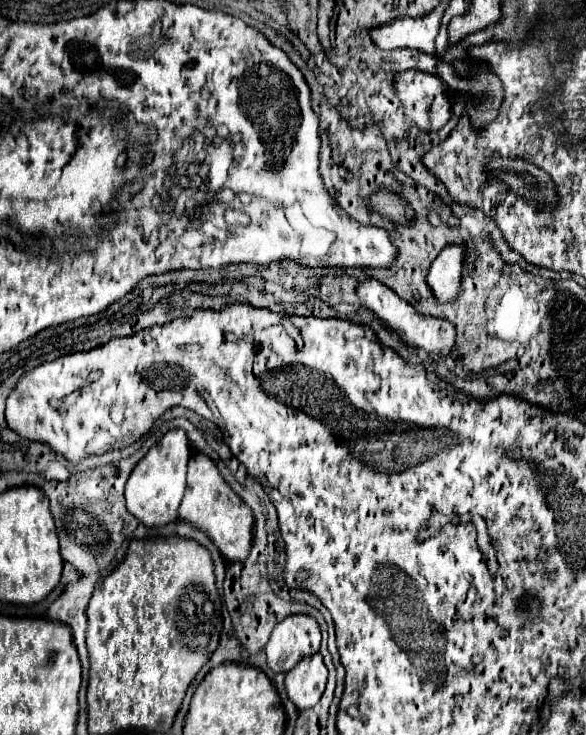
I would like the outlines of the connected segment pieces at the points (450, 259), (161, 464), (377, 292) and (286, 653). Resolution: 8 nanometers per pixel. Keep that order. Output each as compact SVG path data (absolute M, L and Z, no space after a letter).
M457 244L445 246L439 256L431 262L427 274L427 286L431 288L439 304L459 298L461 274L463 274L463 246Z
M171 430L161 438L157 446L147 452L147 456L131 472L125 486L127 510L147 528L165 526L177 520L177 508L185 494L185 470L189 456L189 442L183 430Z
M367 280L359 286L359 298L361 298L363 306L367 306L371 312L375 312L385 324L389 324L393 330L397 330L401 334L401 338L407 338L411 344L421 348L425 354L429 354L429 356L439 354L439 352L451 354L453 344L455 344L455 328L451 322L417 314L413 310L413 306L409 306L405 300L395 298L395 292L391 292L387 286L383 286L375 280Z
M293 614L283 618L265 646L267 664L273 672L287 672L297 666L305 656L319 650L321 630L319 624L307 614Z

